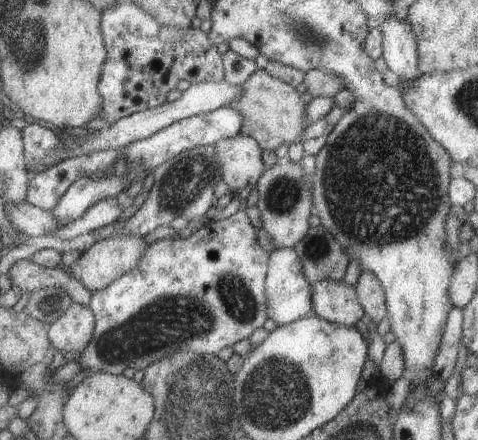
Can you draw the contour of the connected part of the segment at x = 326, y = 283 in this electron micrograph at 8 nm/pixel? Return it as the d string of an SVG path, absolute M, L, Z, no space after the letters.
M323 280L311 285L312 308L318 318L338 326L356 327L363 317L355 288L343 280Z

